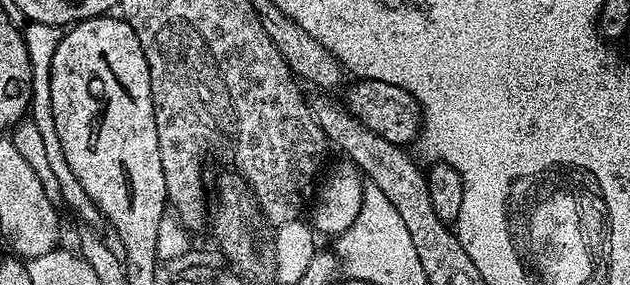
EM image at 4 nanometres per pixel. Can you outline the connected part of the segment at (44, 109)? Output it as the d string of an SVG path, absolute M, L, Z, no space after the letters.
M27 21L24 26L24 37L28 48L28 58L32 64L32 88L30 89L30 108L28 116L40 128L40 136L44 136L44 152L48 155L48 164L52 167L52 173L56 180L60 180L60 199L78 216L79 220L89 229L101 231L104 226L104 219L98 205L84 192L80 180L72 173L72 167L68 165L68 159L64 157L64 148L60 144L60 135L56 133L56 120L52 120L52 100L48 97L48 79L50 76L50 65L52 56L56 52L56 44L60 37L60 30L57 26L40 24L39 22Z

